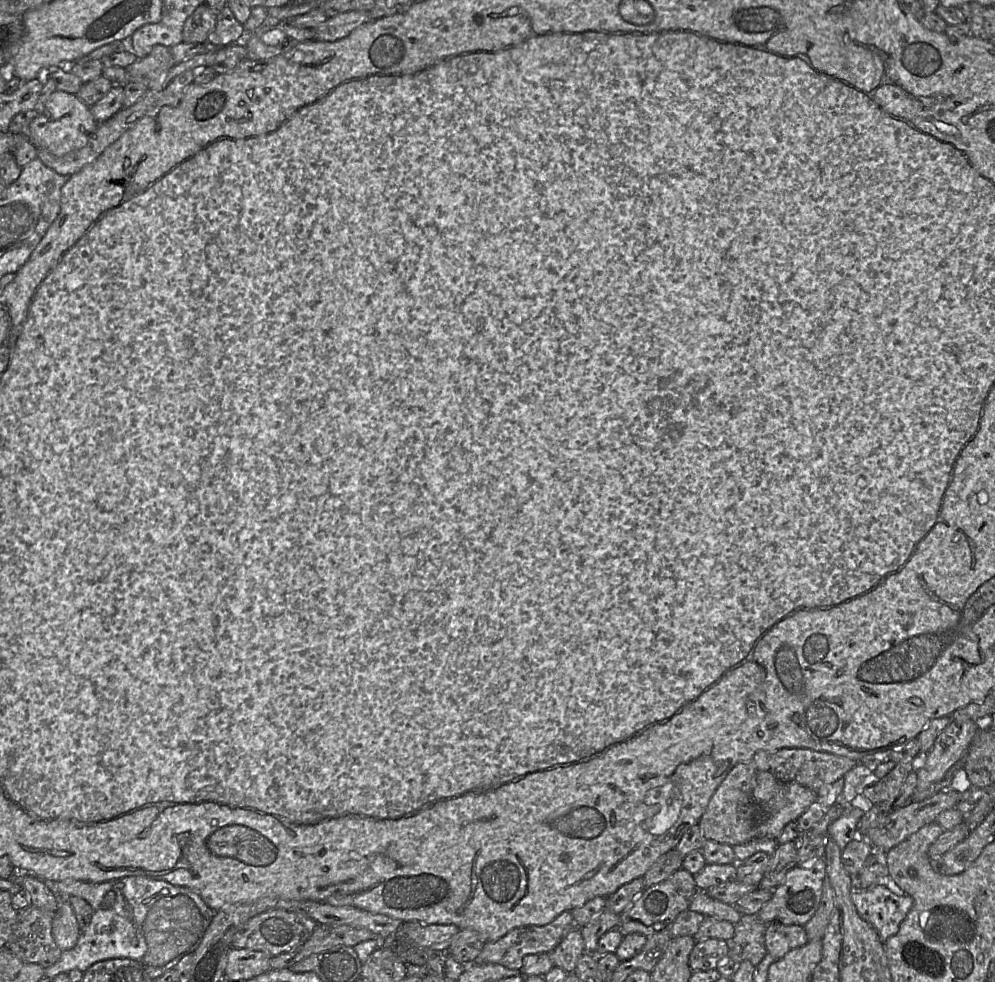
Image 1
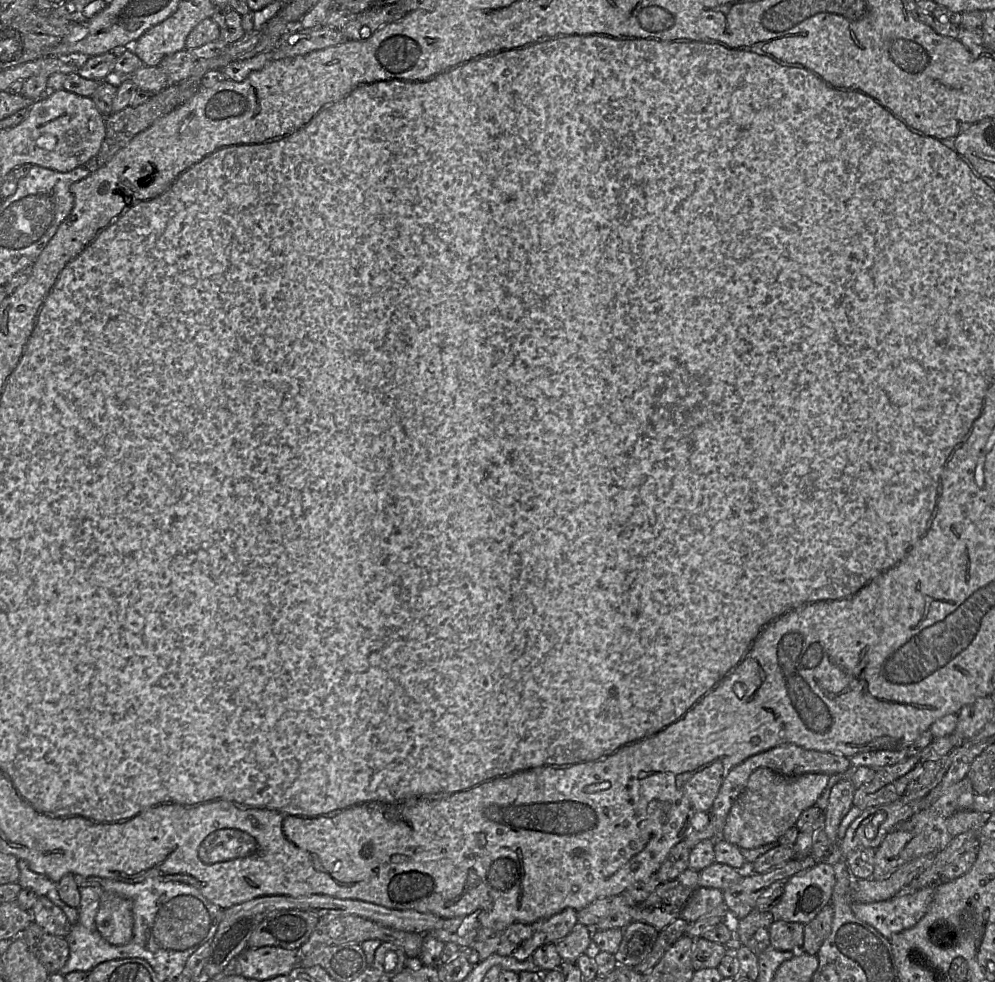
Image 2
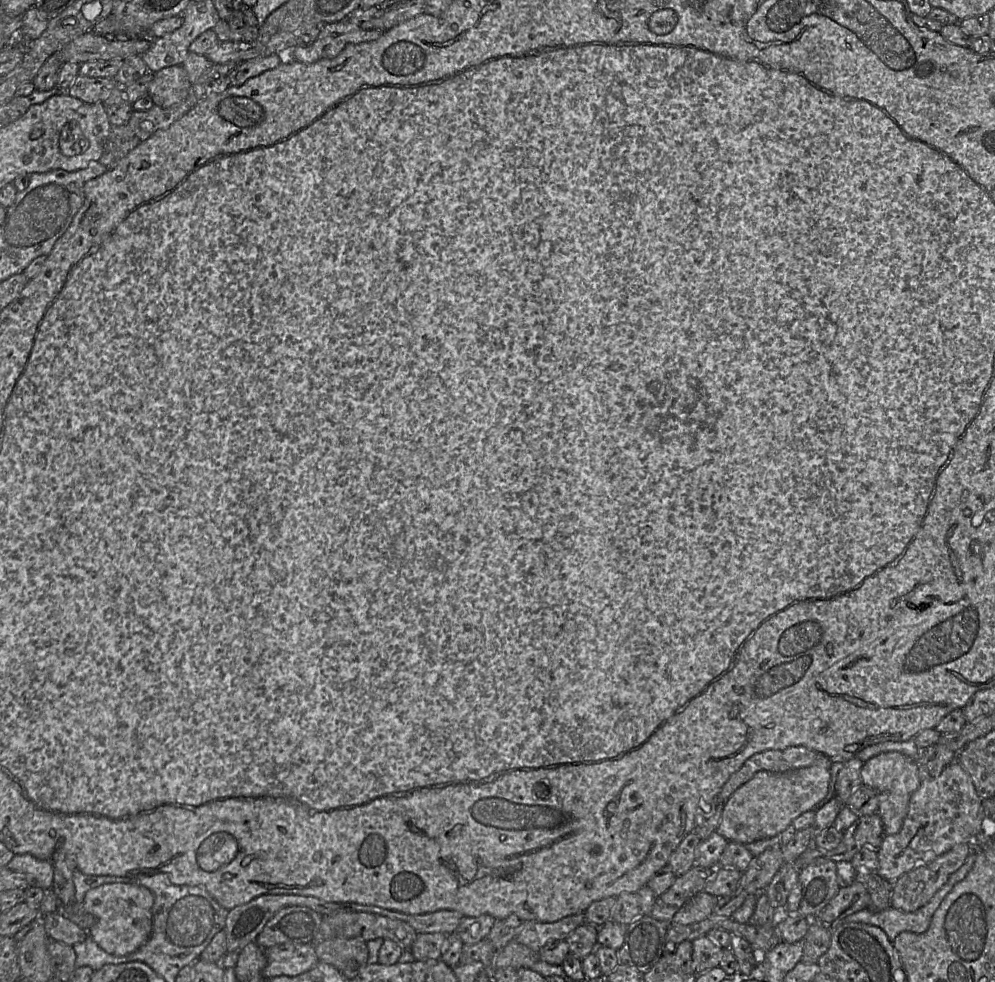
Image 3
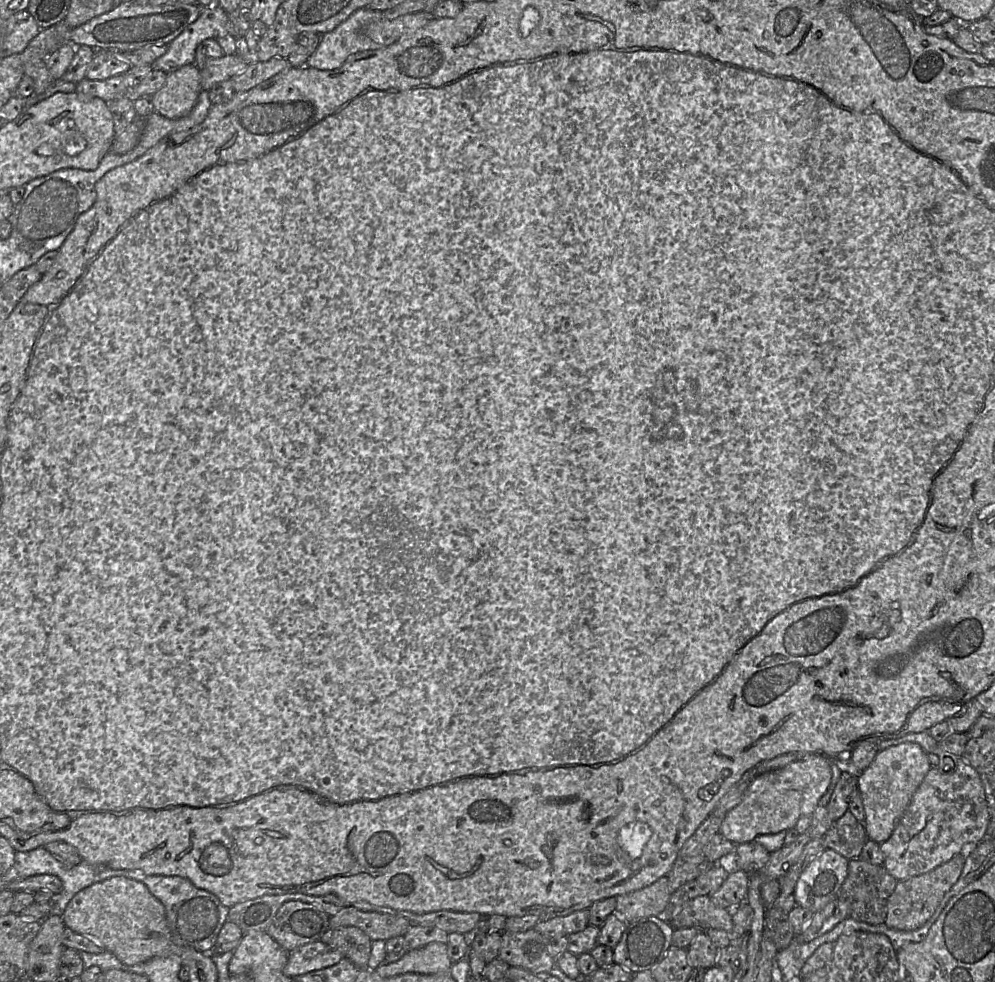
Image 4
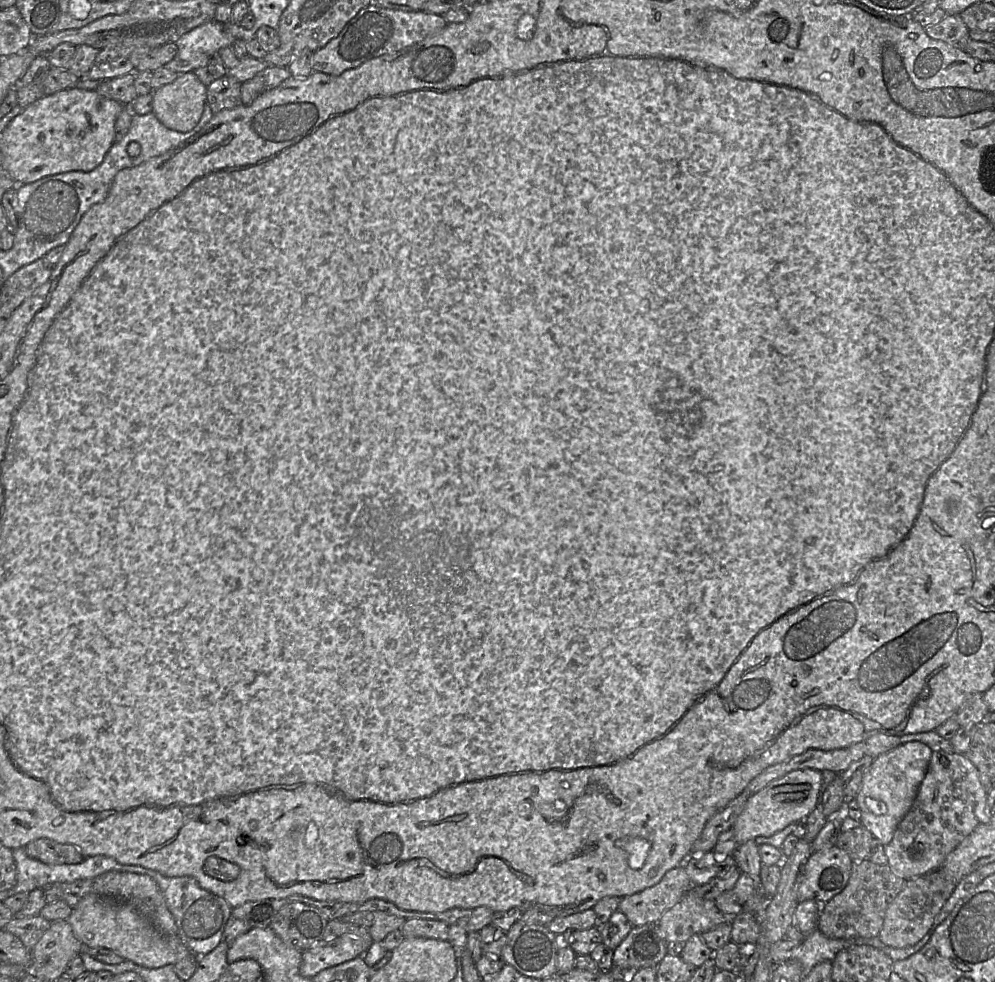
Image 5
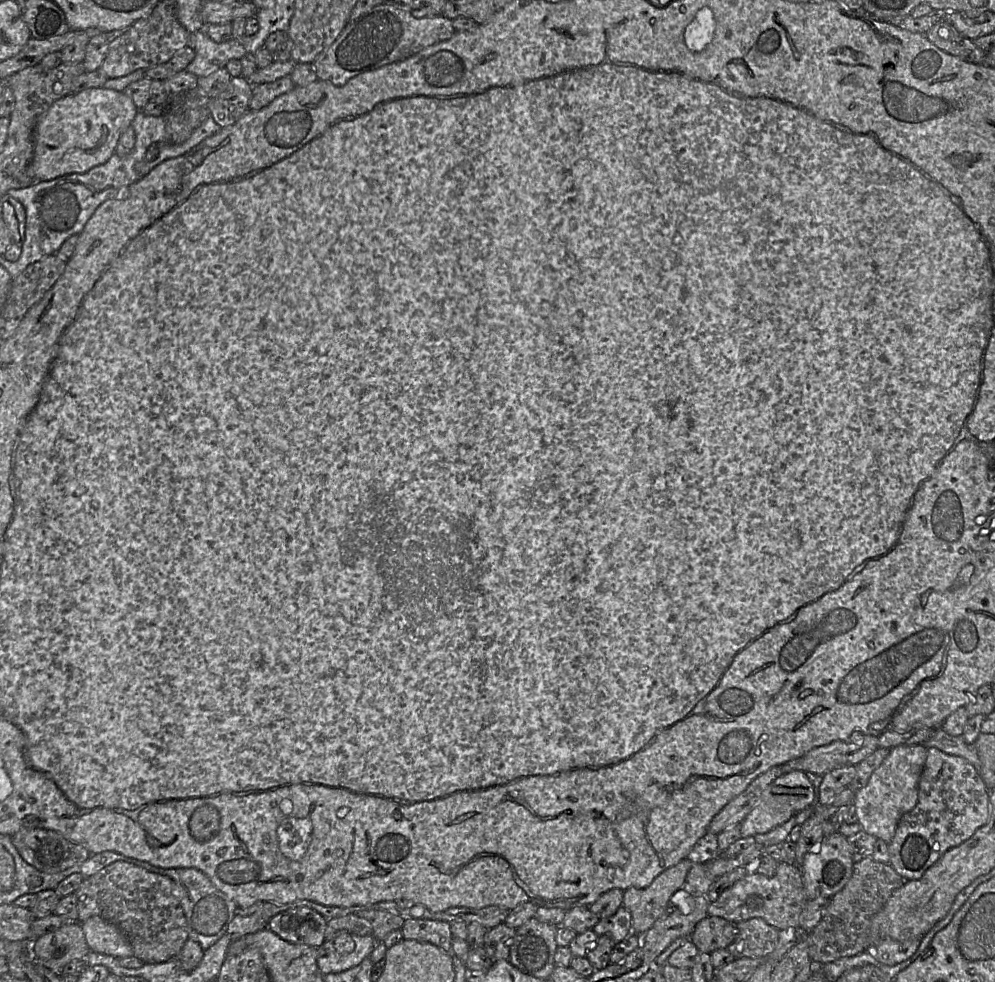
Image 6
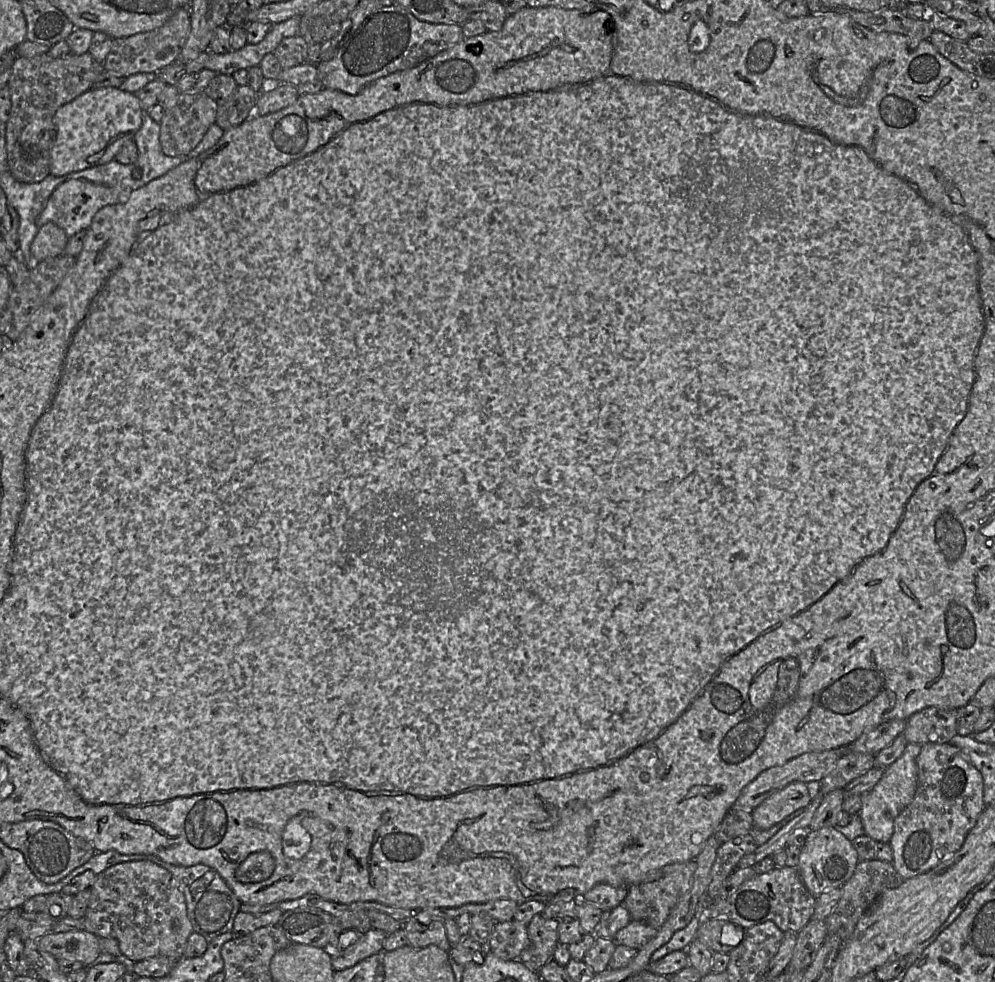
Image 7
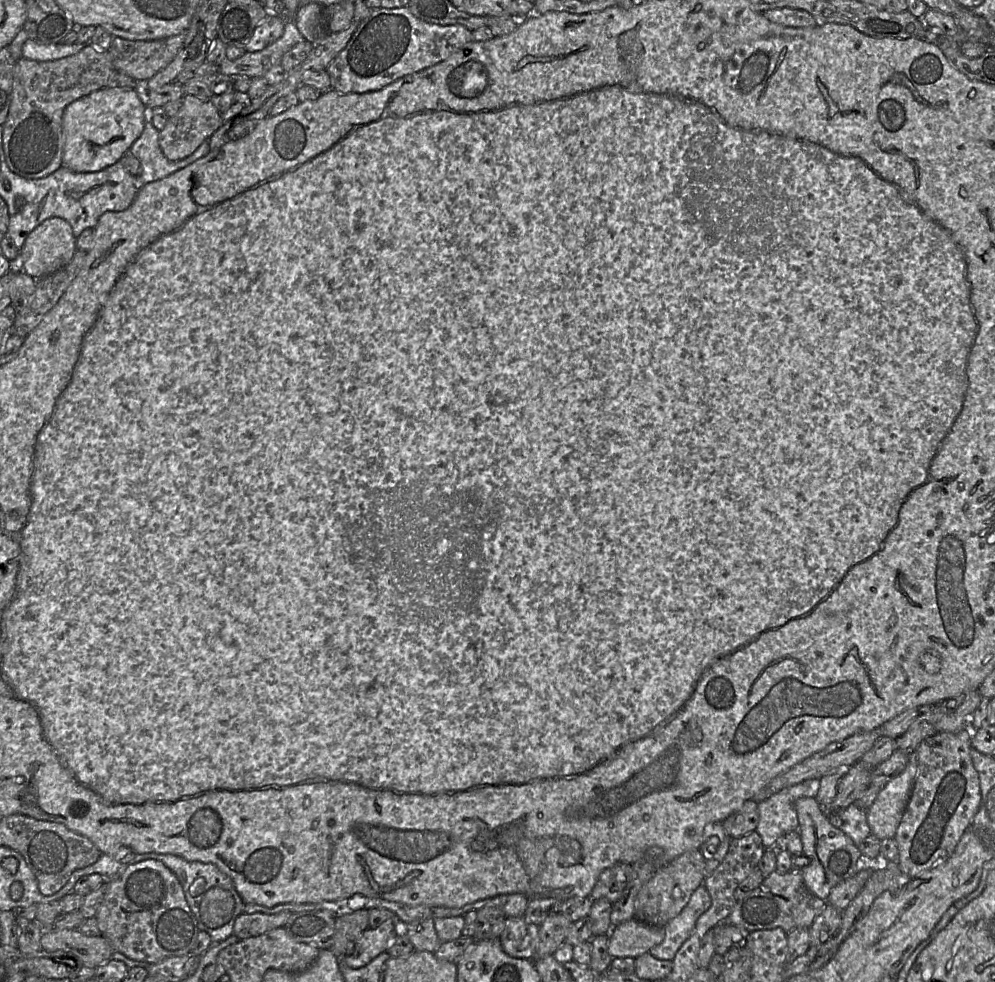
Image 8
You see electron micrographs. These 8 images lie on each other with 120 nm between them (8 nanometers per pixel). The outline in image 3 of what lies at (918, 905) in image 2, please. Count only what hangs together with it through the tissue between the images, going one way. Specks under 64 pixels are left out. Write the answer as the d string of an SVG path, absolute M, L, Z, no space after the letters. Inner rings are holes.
M976 844L973 846L972 852L967 856L964 863L949 876L946 883L932 898L916 911L904 912L891 906L880 912L862 909L841 919L841 924L857 922L879 927L887 934L891 942L893 942L901 932L917 934L925 932L942 900L951 891L954 885L963 880L972 869L977 855L977 849L979 849L979 846Z

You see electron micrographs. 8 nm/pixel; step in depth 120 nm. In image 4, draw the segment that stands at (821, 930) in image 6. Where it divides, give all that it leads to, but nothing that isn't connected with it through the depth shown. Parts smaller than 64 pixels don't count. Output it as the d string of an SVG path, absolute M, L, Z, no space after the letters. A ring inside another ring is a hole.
M860 858L850 859L847 877L838 891L838 895L849 903L850 918L871 925L879 925L885 921L887 901L897 882L883 865L874 865Z

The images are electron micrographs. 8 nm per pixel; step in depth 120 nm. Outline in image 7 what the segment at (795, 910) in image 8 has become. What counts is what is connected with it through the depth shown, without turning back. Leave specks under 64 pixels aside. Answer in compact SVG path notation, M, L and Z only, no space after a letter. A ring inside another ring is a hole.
M786 865L757 874L743 882L732 895L711 902L703 909L701 922L711 919L729 920L747 929L773 921L783 932L798 933L811 920L815 904L816 897L805 887L798 868Z

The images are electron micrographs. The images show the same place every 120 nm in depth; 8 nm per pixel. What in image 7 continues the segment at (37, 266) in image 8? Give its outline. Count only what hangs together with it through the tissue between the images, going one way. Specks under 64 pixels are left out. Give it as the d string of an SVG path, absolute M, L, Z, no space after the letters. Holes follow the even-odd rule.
M49 222L43 225L36 234L30 247L31 255L41 262L47 258L65 254L68 239L63 229Z

